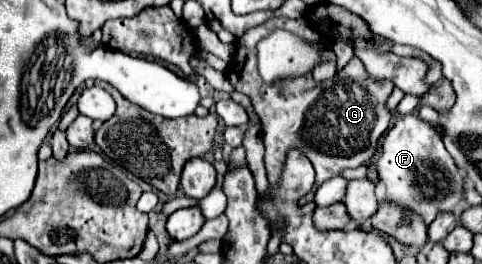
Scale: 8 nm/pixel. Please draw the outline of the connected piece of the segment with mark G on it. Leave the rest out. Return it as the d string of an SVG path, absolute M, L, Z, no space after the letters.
M270 18L268 22L248 30L242 38L236 40L236 52L226 70L226 76L234 86L234 90L246 94L252 100L254 112L262 122L262 142L266 146L264 164L266 164L270 184L278 182L278 176L282 172L282 162L290 148L298 148L308 156L308 160L316 170L316 184L304 198L298 201L298 206L304 206L310 200L314 200L316 188L324 180L338 176L340 170L344 168L358 168L374 156L378 138L390 126L392 114L386 108L386 100L394 90L394 82L372 78L366 72L364 64L354 56L340 72L336 72L336 76L324 82L316 82L308 72L304 76L298 76L296 80L278 80L266 84L258 74L256 44L278 28L296 32L296 36L304 38L306 42L320 40L320 32L316 32L306 18L298 18L298 20Z

